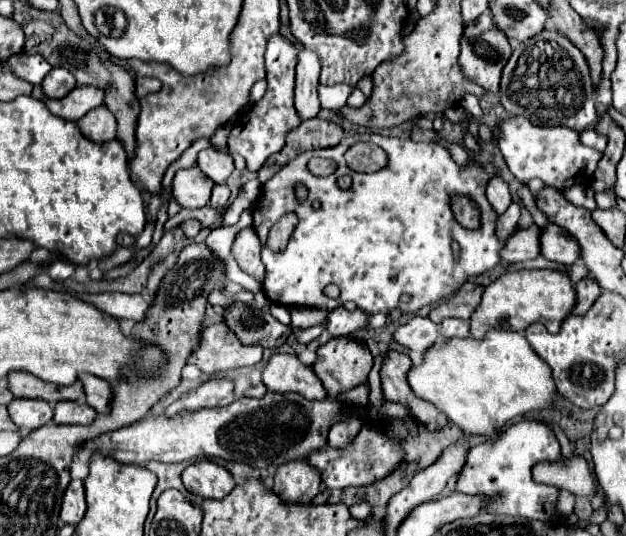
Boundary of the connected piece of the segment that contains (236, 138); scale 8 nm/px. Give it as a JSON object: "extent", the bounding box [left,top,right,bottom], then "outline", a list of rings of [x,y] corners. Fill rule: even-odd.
{"extent":[229,35,301,171],"outline":[[[273,35],[267,43],[265,53],[265,69],[267,69],[267,93],[247,115],[245,125],[235,125],[229,135],[229,153],[239,153],[247,161],[249,171],[259,171],[267,157],[281,151],[285,145],[285,135],[301,123],[299,113],[295,111],[293,91],[295,91],[295,65],[297,65],[297,49],[291,41],[281,35]]]}

